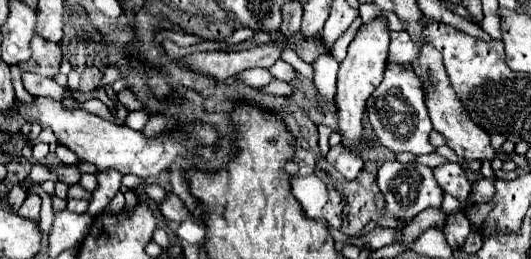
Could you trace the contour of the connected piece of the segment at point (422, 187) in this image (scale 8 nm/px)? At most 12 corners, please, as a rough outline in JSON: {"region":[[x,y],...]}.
{"region":[[384,162],[378,188],[386,212],[412,220],[440,208],[432,168]]}

